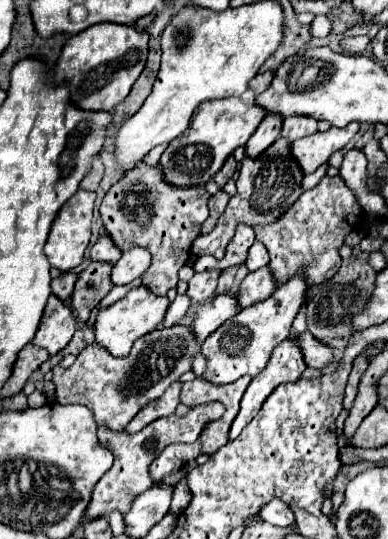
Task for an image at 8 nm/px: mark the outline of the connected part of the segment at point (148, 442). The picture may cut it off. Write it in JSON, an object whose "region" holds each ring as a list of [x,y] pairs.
{"region":[[[216,400],[216,402],[208,402],[208,404],[192,408],[184,418],[180,418],[176,414],[158,418],[136,434],[128,434],[124,430],[114,432],[106,426],[98,426],[98,440],[102,440],[102,444],[106,444],[114,452],[114,466],[94,486],[90,508],[86,510],[86,518],[108,516],[112,510],[128,512],[132,506],[132,500],[136,496],[140,496],[144,490],[148,490],[152,484],[150,474],[148,474],[150,460],[154,460],[154,456],[158,452],[162,452],[162,448],[166,448],[172,442],[196,442],[200,438],[202,430],[206,428],[206,424],[222,418],[224,412],[226,412],[226,406]]]}

